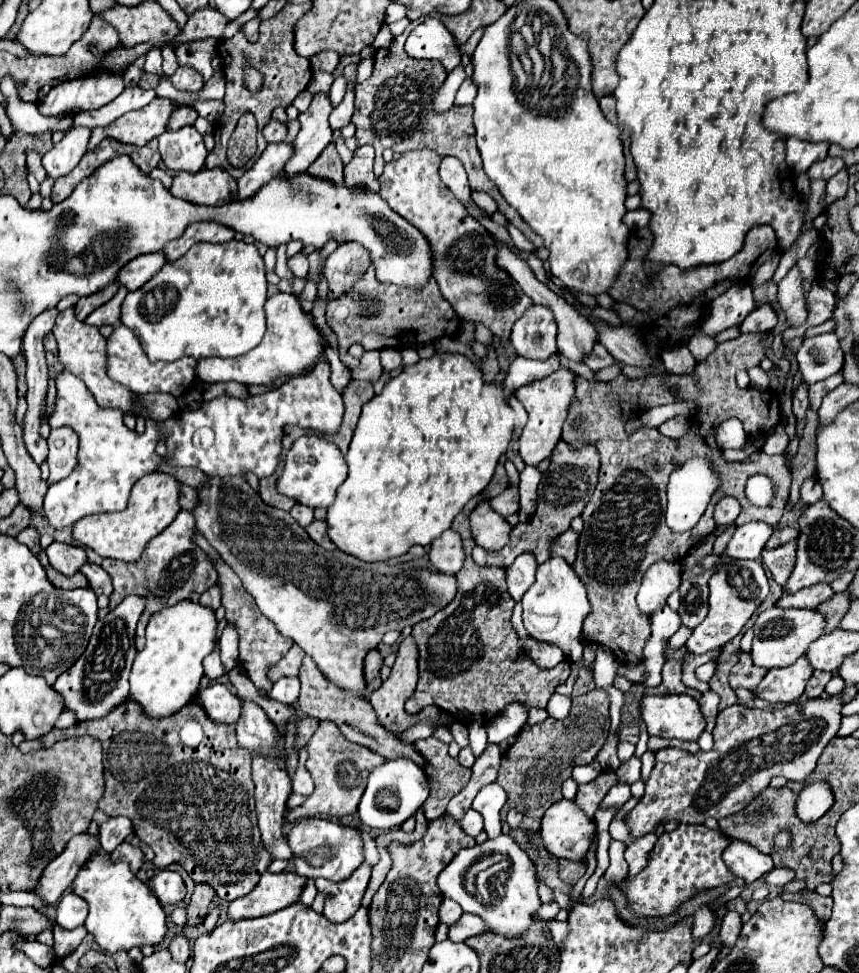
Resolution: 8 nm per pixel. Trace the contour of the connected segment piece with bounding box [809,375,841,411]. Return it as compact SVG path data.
M835 375L831 379L825 379L821 383L815 383L813 387L809 387L809 409L817 411L819 405L821 405L821 399L831 391L835 389L837 385L841 385L841 375Z

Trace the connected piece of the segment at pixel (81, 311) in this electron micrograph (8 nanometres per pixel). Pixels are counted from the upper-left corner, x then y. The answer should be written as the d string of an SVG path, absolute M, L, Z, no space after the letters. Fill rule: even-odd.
M111 283L107 285L103 291L95 293L95 295L87 295L87 297L81 297L79 303L75 305L75 315L77 319L85 319L89 313L93 313L97 307L101 307L103 303L107 303L115 293L117 293L119 285L117 283Z

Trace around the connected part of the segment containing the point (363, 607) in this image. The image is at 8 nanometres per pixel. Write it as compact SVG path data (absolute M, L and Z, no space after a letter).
M243 477L211 479L209 487L201 489L201 501L193 509L193 515L197 531L205 535L205 539L221 553L223 561L239 575L261 613L269 617L285 637L299 643L331 683L357 697L363 697L367 689L363 659L371 647L381 643L383 633L389 629L403 631L405 627L429 619L455 595L453 575L431 573L427 569L403 569L385 563L365 563L341 549L325 551L287 511L263 503Z

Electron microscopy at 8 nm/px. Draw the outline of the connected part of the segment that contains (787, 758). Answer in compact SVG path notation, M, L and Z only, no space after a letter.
M841 695L833 697L817 697L807 701L797 701L787 707L769 711L769 709L749 709L745 705L729 705L717 715L717 723L713 729L715 747L711 751L699 751L691 755L683 749L659 749L655 751L655 767L645 783L645 797L627 813L625 823L629 827L631 839L653 833L659 825L667 821L677 823L705 823L705 819L725 819L743 811L759 793L769 787L771 777L783 775L789 781L805 783L805 779L813 773L817 759L821 757L827 743L837 735L841 723Z

